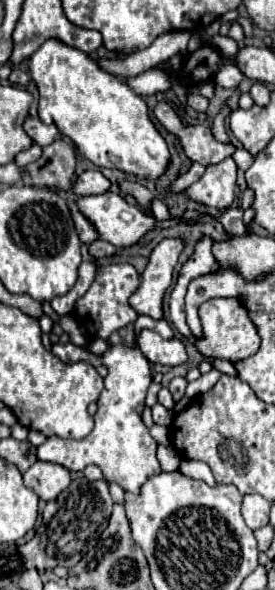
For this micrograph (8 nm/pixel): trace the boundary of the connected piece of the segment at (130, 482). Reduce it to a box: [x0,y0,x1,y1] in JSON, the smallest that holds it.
[38,345,160,493]

